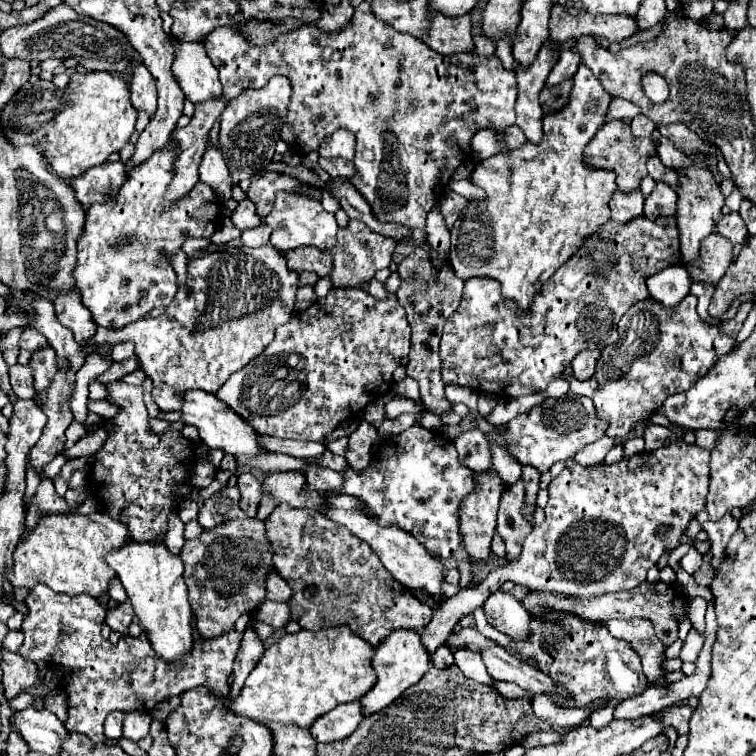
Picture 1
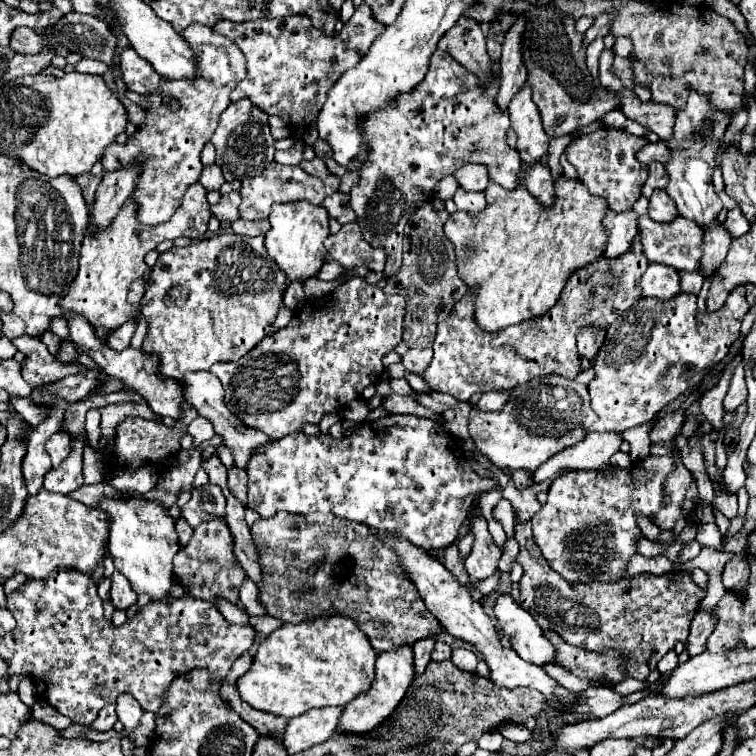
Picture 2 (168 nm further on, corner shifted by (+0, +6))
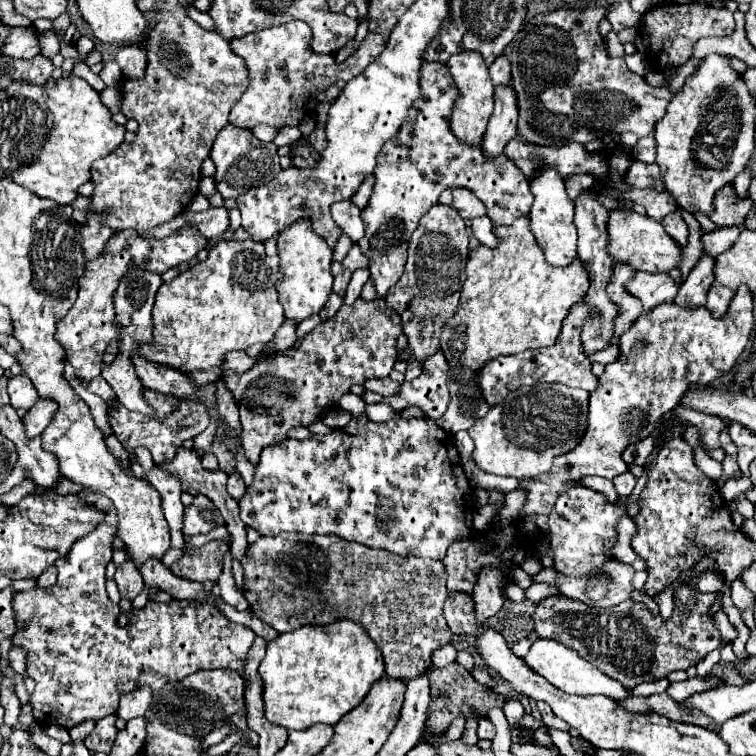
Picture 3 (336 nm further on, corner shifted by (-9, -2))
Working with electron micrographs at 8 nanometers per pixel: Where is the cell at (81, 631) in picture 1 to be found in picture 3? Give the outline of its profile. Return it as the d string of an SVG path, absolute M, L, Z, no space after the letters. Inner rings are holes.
M101 522L95 532L91 532L89 536L85 536L83 540L77 540L71 548L71 552L67 556L63 556L59 560L57 566L57 582L49 588L43 588L43 590L27 590L27 592L17 592L15 598L13 598L13 610L15 610L15 616L17 616L17 632L11 636L11 644L13 646L19 646L27 652L27 676L35 681L35 692L31 694L31 706L33 706L33 716L39 724L47 726L47 724L59 724L63 728L73 728L85 720L101 720L109 714L117 714L117 708L119 708L119 698L127 692L133 692L135 688L139 686L149 686L151 690L161 690L167 682L181 682L185 676L189 676L191 672L197 672L197 670L213 670L218 665L230 670L241 672L243 666L245 666L245 658L247 658L247 652L255 640L255 632L245 628L245 626L237 626L233 622L229 622L225 618L225 614L215 608L215 606L209 606L209 604L191 604L187 600L171 600L167 604L161 604L161 602L147 602L145 608L141 610L133 610L131 616L129 616L129 624L127 626L119 626L117 618L121 614L119 606L115 606L109 596L107 596L107 590L105 590L105 564L111 562L111 554L113 554L113 538L117 536L117 526L115 524L107 524L107 522Z

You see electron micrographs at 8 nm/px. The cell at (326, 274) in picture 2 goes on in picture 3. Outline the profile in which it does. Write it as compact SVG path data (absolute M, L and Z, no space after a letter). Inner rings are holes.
M333 262L333 270L331 270L331 272L333 272L333 278L335 278L335 282L333 282L333 292L337 292L337 294L343 296L353 272L347 270L347 268L343 268L341 262Z

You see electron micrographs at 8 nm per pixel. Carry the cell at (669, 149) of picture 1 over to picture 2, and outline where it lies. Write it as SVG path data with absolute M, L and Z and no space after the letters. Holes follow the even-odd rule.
M662 140L656 144L646 144L646 148L640 148L640 152L638 152L640 164L650 164L650 162L666 164L666 160L670 160L670 150Z

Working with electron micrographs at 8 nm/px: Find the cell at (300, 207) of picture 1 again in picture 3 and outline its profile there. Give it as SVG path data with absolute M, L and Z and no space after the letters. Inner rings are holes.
M297 220L287 226L277 238L277 252L279 252L279 268L283 272L283 282L279 282L279 302L285 308L285 318L293 318L301 322L303 318L319 312L329 294L333 284L331 274L331 246L313 232L311 220Z

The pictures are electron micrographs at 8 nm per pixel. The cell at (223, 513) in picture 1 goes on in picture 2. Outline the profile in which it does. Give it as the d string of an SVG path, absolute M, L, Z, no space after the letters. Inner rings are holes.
M204 484L192 490L192 498L182 506L182 518L196 528L200 522L222 518L224 514L224 496L218 486Z

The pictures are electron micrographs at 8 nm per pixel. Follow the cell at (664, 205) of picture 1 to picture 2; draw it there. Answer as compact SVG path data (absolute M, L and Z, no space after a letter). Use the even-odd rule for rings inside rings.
M656 190L650 198L648 216L656 222L670 222L678 216L678 210L676 210L674 200L670 200L670 196L664 190Z

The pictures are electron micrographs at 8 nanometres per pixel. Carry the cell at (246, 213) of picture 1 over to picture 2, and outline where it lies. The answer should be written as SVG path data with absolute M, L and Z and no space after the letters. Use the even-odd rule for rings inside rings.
M230 192L230 194L222 196L218 204L210 206L210 212L212 212L212 216L216 216L220 222L224 222L224 220L234 222L234 220L240 218L240 216L238 216L238 204L240 204L240 194L238 194L238 192Z

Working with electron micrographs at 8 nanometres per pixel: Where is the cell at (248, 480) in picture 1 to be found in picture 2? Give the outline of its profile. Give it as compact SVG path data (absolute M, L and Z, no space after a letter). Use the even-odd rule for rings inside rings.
M230 468L228 470L228 488L230 492L242 502L246 504L246 470L242 468Z

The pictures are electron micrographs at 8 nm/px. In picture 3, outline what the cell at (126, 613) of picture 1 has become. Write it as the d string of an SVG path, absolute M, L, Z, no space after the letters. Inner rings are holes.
M129 560L117 568L115 582L117 582L117 588L119 588L121 596L127 598L127 600L133 600L135 596L139 596L145 590L141 572Z

